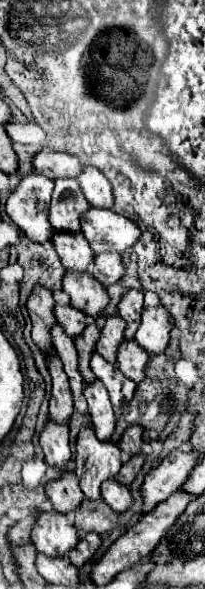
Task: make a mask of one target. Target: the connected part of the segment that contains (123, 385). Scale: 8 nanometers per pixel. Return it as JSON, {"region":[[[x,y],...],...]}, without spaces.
{"region":[[[94,352],[90,358],[90,366],[92,366],[92,372],[96,374],[96,378],[100,378],[104,382],[114,406],[122,408],[128,404],[128,400],[132,400],[136,384],[118,370],[118,364],[112,364],[112,362],[104,360],[98,352]]]}

